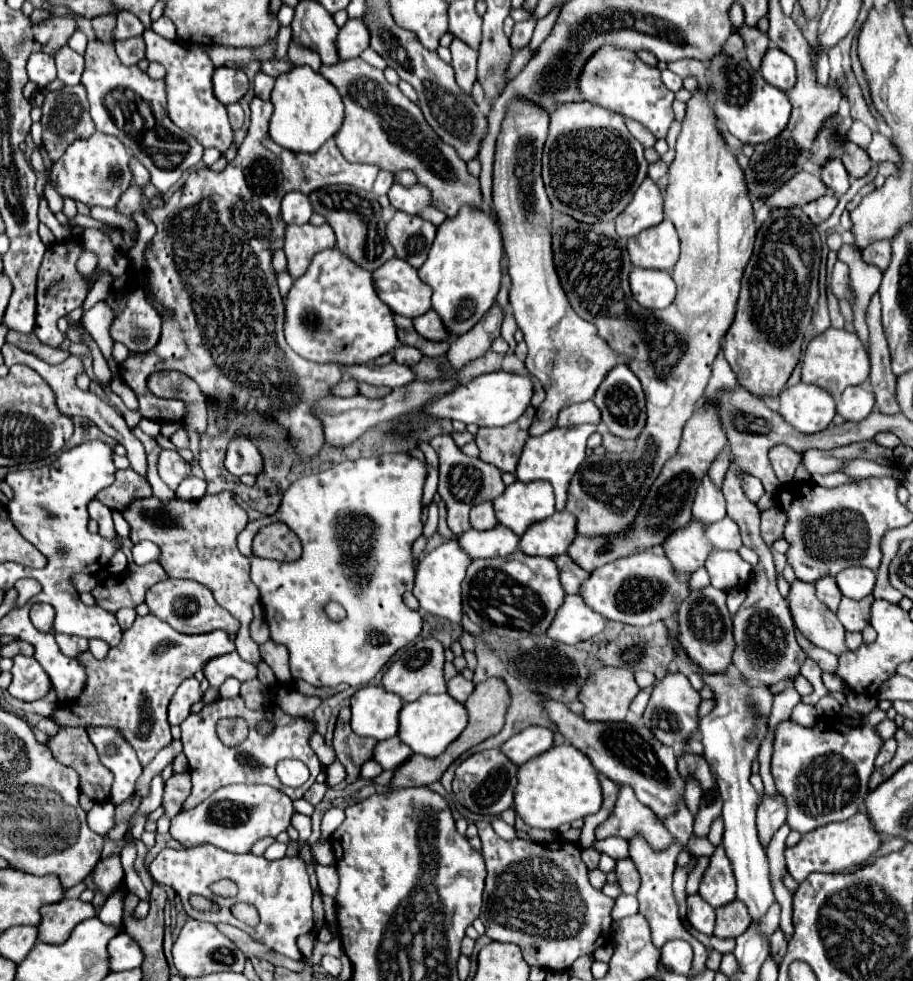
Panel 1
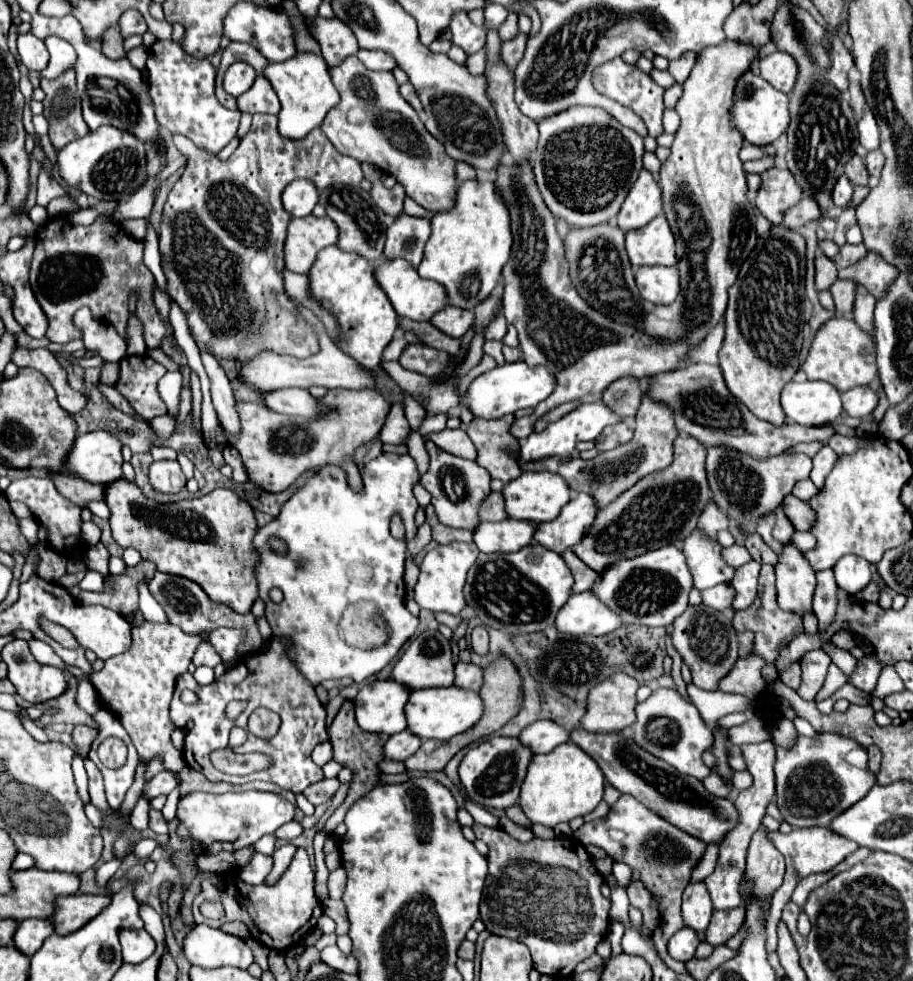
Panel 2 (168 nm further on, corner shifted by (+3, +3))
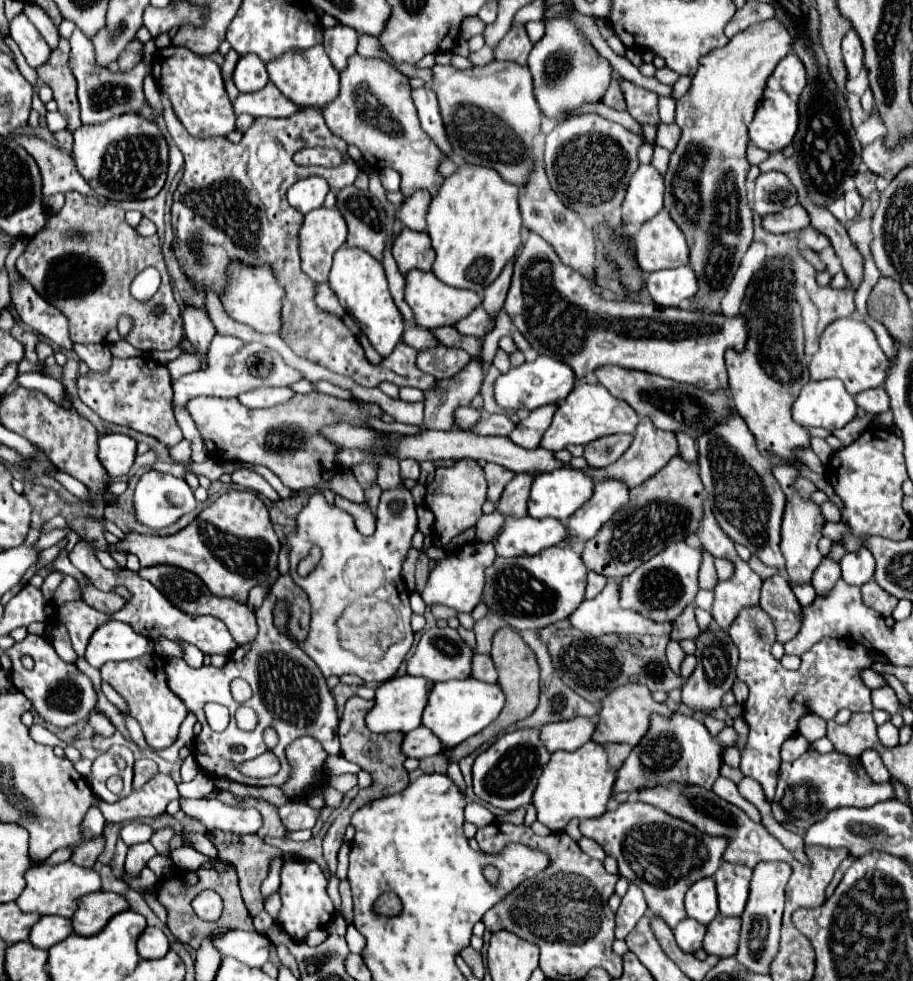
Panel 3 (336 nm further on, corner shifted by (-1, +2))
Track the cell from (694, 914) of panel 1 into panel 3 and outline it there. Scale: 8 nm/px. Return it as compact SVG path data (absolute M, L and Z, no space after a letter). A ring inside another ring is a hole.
M701 879L695 881L689 891L685 893L685 911L689 917L697 919L703 925L709 925L717 911L717 891L715 891L715 881L709 879Z

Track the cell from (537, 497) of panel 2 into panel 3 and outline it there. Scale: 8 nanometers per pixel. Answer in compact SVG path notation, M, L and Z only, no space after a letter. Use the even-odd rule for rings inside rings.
M561 467L549 473L539 473L531 485L529 515L535 519L543 519L547 515L565 523L577 509L581 509L591 499L591 495L593 495L593 479L585 471Z

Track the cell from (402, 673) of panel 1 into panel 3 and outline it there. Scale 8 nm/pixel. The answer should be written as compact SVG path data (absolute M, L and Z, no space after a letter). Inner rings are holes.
M435 627L435 629L423 631L413 657L407 661L407 673L417 675L417 677L425 677L433 683L451 681L451 679L467 679L471 675L473 655L475 655L473 649L459 637L459 633L455 629Z

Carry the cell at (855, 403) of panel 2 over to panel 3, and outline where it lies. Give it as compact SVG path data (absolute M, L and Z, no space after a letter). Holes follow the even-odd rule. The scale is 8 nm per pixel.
M883 387L863 391L863 393L855 395L855 401L857 401L857 407L865 409L867 413L885 413L885 411L889 411L889 395L885 393Z

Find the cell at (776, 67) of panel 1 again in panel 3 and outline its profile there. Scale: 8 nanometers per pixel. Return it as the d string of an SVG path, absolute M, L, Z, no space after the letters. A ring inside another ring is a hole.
M793 53L779 61L779 65L773 71L773 77L781 85L781 89L785 93L789 93L791 97L797 97L801 93L801 89L805 87L805 81L807 81L805 67L801 65L801 59Z

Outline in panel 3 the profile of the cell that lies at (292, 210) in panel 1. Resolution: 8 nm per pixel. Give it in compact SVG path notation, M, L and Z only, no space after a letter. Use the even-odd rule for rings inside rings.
M307 177L307 179L297 181L289 189L287 197L289 197L291 207L295 207L301 213L309 213L323 205L327 191L329 191L329 185L323 177Z

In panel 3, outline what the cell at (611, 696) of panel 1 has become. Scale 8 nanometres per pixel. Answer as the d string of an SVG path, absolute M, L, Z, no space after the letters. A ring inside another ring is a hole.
M623 685L617 687L613 693L609 693L603 703L601 703L601 713L599 713L599 723L597 723L597 731L593 735L593 741L605 745L605 743L627 743L631 747L639 745L641 737L645 737L645 733L649 731L649 721L651 715L663 715L663 717L673 717L673 711L667 705L657 703L651 697L651 691L645 685Z

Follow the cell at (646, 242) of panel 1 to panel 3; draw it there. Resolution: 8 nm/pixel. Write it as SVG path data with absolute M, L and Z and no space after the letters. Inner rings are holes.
M665 211L657 213L657 217L641 225L633 239L637 261L643 271L651 273L689 263L689 247L685 235Z

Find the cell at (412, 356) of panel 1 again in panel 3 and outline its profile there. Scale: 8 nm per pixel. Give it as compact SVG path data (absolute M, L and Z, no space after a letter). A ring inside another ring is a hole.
M445 345L425 349L417 355L417 367L439 381L455 377L457 373L461 373L461 369L465 369L465 365L469 365L469 361L469 353Z

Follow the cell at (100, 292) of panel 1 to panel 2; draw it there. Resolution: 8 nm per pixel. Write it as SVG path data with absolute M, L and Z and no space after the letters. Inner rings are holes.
M79 308L73 314L73 322L81 328L81 342L87 352L97 352L107 362L119 362L127 354L127 342L119 332L111 324L97 320L89 308Z

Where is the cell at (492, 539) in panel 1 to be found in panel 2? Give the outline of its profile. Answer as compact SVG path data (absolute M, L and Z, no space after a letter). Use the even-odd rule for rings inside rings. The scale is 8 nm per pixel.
M523 520L481 522L473 532L473 542L481 552L517 552L533 540L535 524Z

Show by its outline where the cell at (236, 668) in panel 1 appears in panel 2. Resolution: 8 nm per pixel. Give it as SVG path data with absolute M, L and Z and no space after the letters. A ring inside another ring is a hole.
M201 642L201 646L197 648L195 656L193 656L193 664L195 666L209 666L215 668L217 664L221 664L221 656L215 652L215 648L209 642Z

